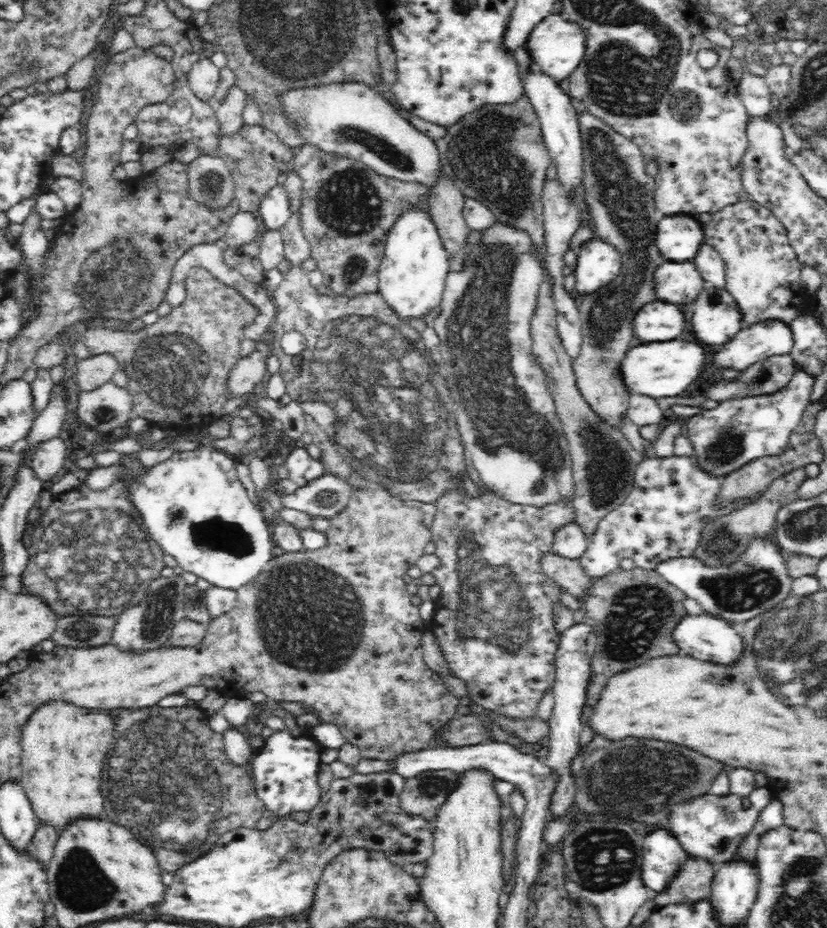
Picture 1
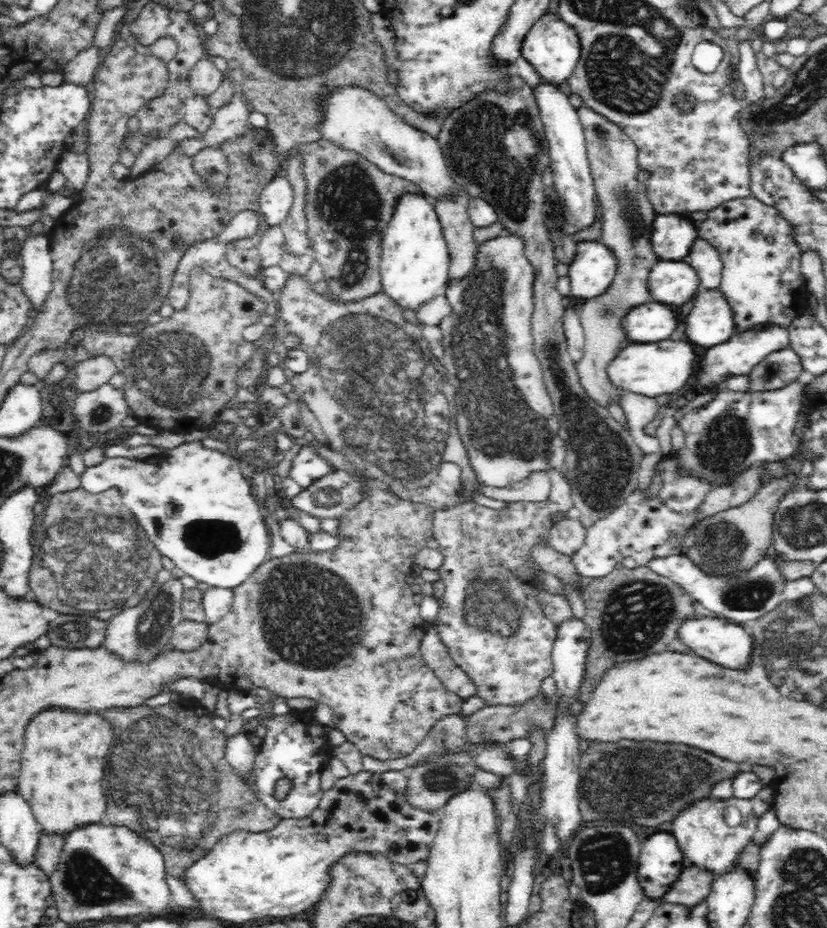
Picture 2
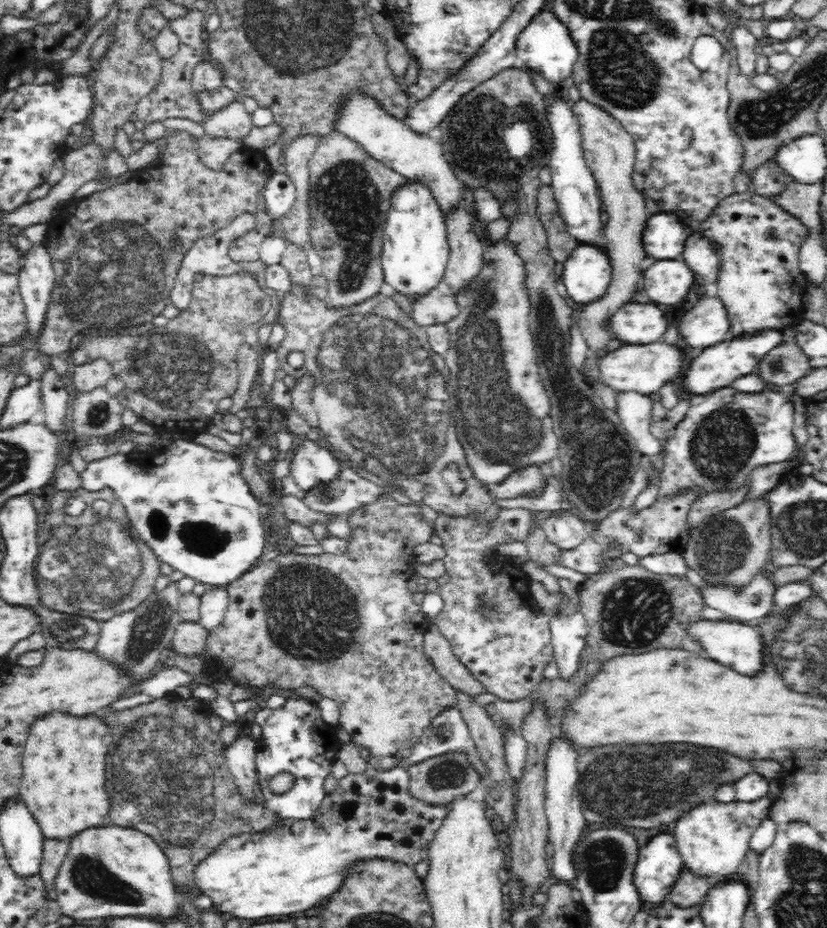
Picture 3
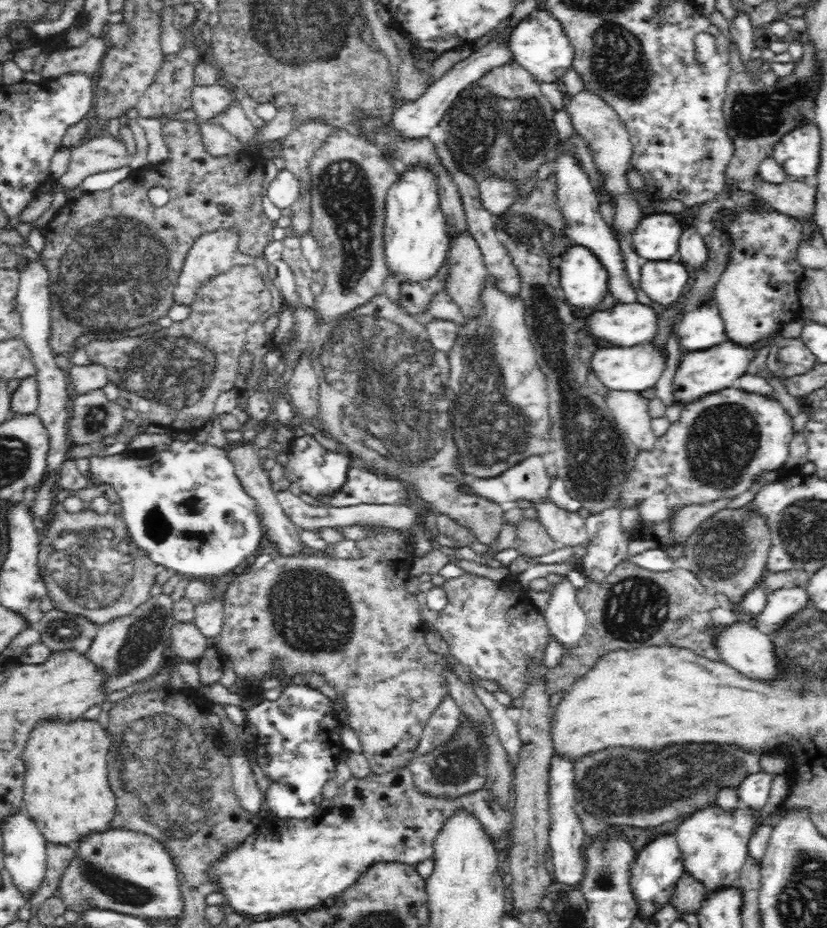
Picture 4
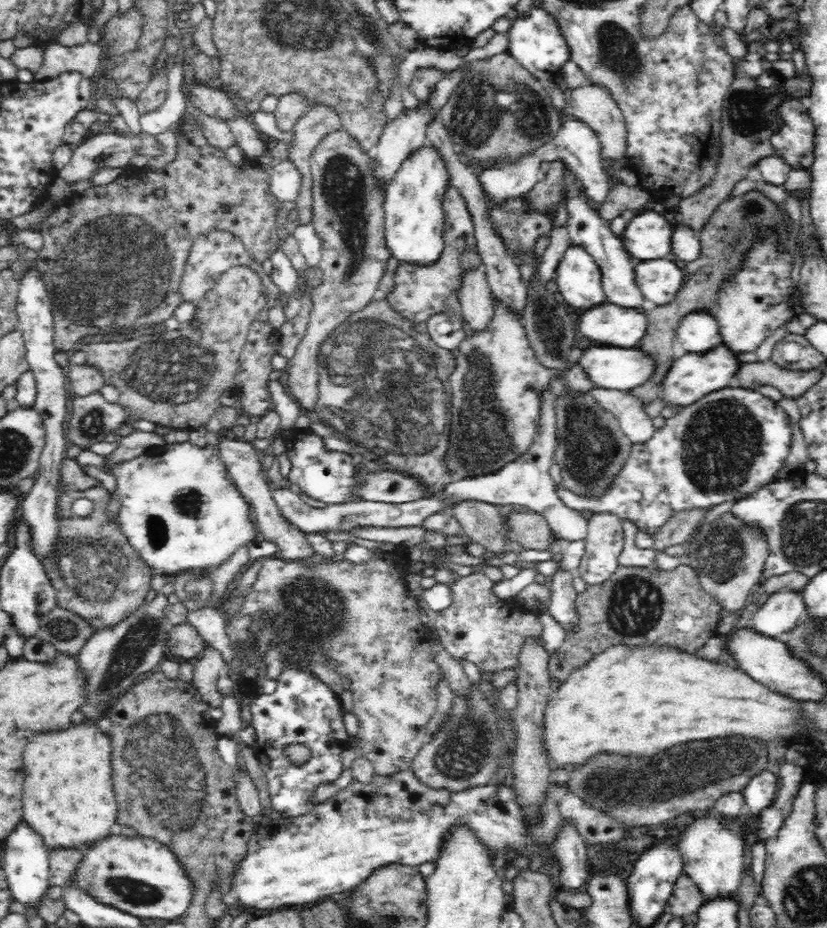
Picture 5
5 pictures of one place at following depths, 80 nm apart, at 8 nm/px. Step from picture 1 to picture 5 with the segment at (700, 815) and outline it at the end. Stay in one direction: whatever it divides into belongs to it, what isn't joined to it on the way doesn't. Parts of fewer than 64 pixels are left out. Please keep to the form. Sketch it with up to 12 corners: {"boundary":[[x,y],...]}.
{"boundary":[[719,818],[682,830],[683,871],[704,900],[734,899],[743,839]]}

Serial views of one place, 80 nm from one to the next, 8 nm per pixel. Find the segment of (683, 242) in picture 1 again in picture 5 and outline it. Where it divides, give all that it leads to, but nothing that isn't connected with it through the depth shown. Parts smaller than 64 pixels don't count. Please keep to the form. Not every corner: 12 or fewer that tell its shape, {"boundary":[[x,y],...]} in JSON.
{"boundary":[[630,214],[622,236],[636,261],[670,255],[671,220]]}

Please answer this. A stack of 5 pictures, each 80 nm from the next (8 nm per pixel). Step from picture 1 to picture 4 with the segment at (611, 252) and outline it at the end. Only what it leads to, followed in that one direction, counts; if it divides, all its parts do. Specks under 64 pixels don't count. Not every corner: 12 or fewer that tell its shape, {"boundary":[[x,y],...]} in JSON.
{"boundary":[[586,247],[559,261],[568,305],[605,301],[606,271]]}

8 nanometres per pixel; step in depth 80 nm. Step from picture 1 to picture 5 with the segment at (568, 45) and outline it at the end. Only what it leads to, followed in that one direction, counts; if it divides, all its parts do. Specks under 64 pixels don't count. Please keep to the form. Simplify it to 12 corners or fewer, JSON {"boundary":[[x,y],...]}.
{"boundary":[[547,10],[511,23],[507,50],[547,82],[570,55]]}

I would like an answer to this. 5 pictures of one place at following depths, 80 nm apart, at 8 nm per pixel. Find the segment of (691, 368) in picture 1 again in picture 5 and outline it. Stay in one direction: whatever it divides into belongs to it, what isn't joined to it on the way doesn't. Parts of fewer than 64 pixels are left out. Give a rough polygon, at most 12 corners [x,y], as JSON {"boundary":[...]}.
{"boundary":[[588,343],[576,364],[597,388],[630,391],[653,371],[635,348]]}

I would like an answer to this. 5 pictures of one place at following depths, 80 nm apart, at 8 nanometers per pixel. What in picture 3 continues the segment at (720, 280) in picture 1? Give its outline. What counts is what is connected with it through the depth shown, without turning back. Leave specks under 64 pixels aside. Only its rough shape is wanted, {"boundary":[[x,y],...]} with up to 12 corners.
{"boundary":[[699,230],[688,232],[680,258],[705,283],[715,282],[718,257]]}

